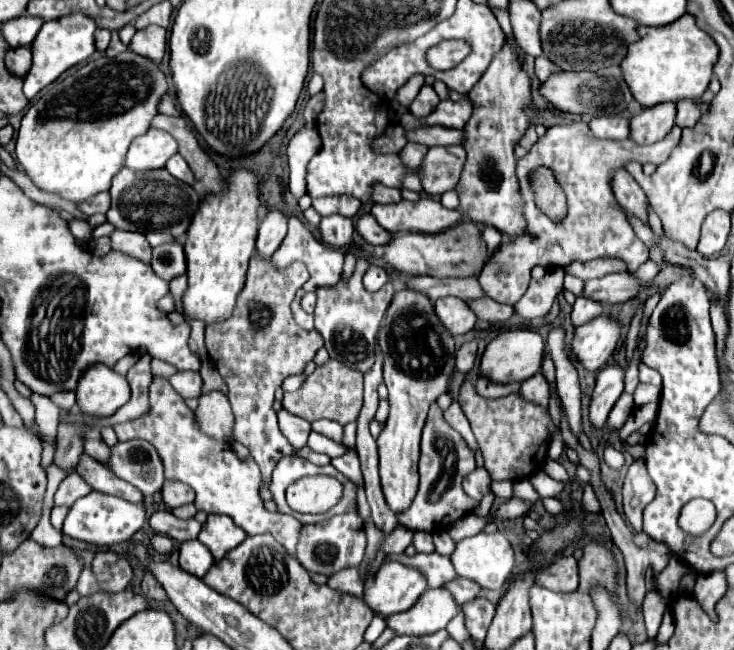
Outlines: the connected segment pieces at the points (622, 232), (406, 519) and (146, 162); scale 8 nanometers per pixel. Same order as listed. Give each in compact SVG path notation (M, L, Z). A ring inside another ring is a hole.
M576 121L570 125L554 125L546 129L544 137L540 137L530 147L530 151L518 159L516 165L516 177L524 199L524 217L528 219L528 231L524 231L520 239L504 239L500 243L500 251L496 251L496 255L492 255L492 259L482 269L478 281L486 291L486 295L498 303L516 305L528 289L530 269L534 265L544 265L548 269L548 267L562 267L572 261L586 263L598 257L620 257L632 269L636 269L644 261L648 261L648 247L644 247L644 243L636 239L632 225L624 219L624 213L620 211L620 205L612 195L612 185L608 183L608 179L612 179L612 171L616 171L616 167L622 169L630 161L654 163L654 165L664 163L664 159L668 159L670 155L668 149L672 151L676 143L680 143L680 131L682 131L680 127L672 127L672 131L658 143L636 145L630 139L624 141L592 139L588 125L584 121ZM538 165L546 165L554 171L558 183L562 185L568 197L568 215L560 223L554 223L534 205L528 173Z
M434 403L430 407L426 425L422 431L422 447L420 447L420 463L418 463L418 473L420 473L418 493L412 501L412 507L408 507L404 515L398 515L398 523L412 531L440 533L440 531L446 531L462 515L474 511L478 507L478 501L470 499L462 491L462 477L470 473L474 467L476 467L474 451L466 445L462 435L442 419L442 411Z
M150 129L146 135L132 141L124 165L134 171L160 169L176 153L178 153L178 143L172 135L160 129Z

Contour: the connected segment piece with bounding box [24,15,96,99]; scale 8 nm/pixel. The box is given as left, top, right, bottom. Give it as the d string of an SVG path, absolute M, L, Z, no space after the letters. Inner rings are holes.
M68 15L64 19L46 21L44 27L38 31L36 39L32 41L32 67L24 77L24 95L32 99L40 89L50 85L60 73L70 69L72 65L86 61L94 51L94 31L96 23L88 15Z

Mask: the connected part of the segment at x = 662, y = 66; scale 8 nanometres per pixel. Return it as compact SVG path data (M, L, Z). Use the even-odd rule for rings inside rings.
M684 13L670 25L638 27L640 39L628 45L628 55L622 59L620 69L634 99L642 107L652 107L664 101L700 99L708 89L712 67L718 59L718 45L704 33L692 15Z

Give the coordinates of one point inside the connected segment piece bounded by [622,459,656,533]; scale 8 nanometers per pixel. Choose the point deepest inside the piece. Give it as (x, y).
(638, 491)

